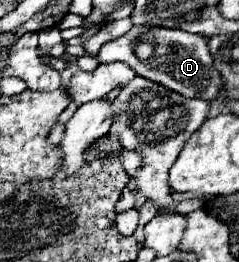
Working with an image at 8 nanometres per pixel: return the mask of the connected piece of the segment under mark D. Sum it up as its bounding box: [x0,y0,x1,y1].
[97,26,223,100]

